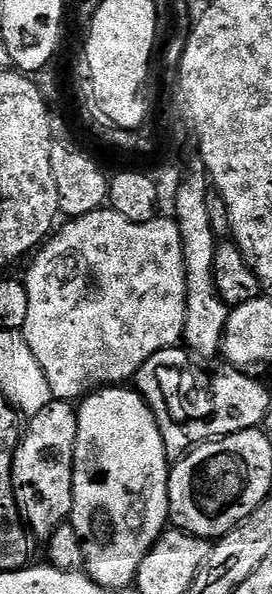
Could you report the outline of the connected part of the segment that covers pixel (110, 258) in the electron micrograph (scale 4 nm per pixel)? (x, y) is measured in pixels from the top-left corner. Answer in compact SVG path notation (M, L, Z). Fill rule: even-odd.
M100 209L89 212L85 216L68 218L63 224L65 224L64 227L60 226L34 252L30 260L32 261L31 268L27 271L27 279L25 278L29 311L25 313L25 325L21 334L23 340L27 342L27 348L37 359L37 365L41 365L52 396L59 401L79 401L102 388L123 385L134 380L141 365L149 361L153 353L174 347L182 340L185 325L185 261L181 257L181 233L177 229L174 218L171 217L167 219L156 217L147 223L134 223L125 221L121 213L110 209Z

